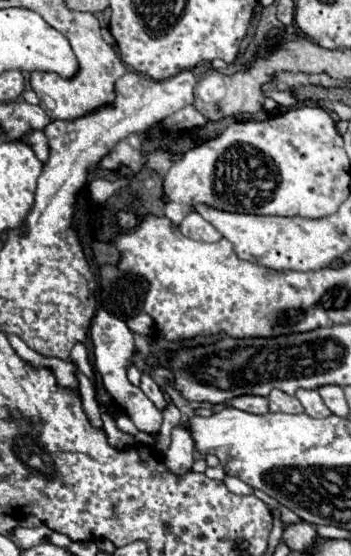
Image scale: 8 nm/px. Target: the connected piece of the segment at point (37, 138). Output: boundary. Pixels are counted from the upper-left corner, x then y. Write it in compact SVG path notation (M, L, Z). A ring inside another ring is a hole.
M32 131L26 141L28 141L28 145L34 149L36 157L38 157L42 163L46 163L46 161L48 161L48 139L44 137L44 133L42 133L42 131Z

